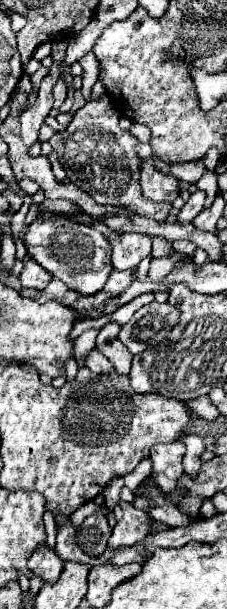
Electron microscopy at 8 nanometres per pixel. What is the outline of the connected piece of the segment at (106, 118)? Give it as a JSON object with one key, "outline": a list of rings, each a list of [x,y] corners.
{"outline":[[[100,100],[98,102],[88,102],[84,108],[80,108],[76,114],[74,114],[74,120],[68,124],[66,130],[62,132],[56,132],[50,140],[50,146],[52,150],[56,152],[60,164],[64,166],[68,178],[78,186],[82,188],[84,192],[88,192],[98,204],[104,204],[104,206],[126,206],[126,208],[132,208],[134,212],[142,214],[142,216],[148,216],[148,218],[158,218],[158,212],[162,212],[164,208],[168,208],[170,212],[170,204],[152,204],[150,200],[146,200],[142,196],[142,186],[140,186],[140,156],[136,152],[136,146],[140,144],[136,136],[132,136],[130,132],[122,130],[118,126],[118,114],[112,112],[110,108],[106,108]]]}

